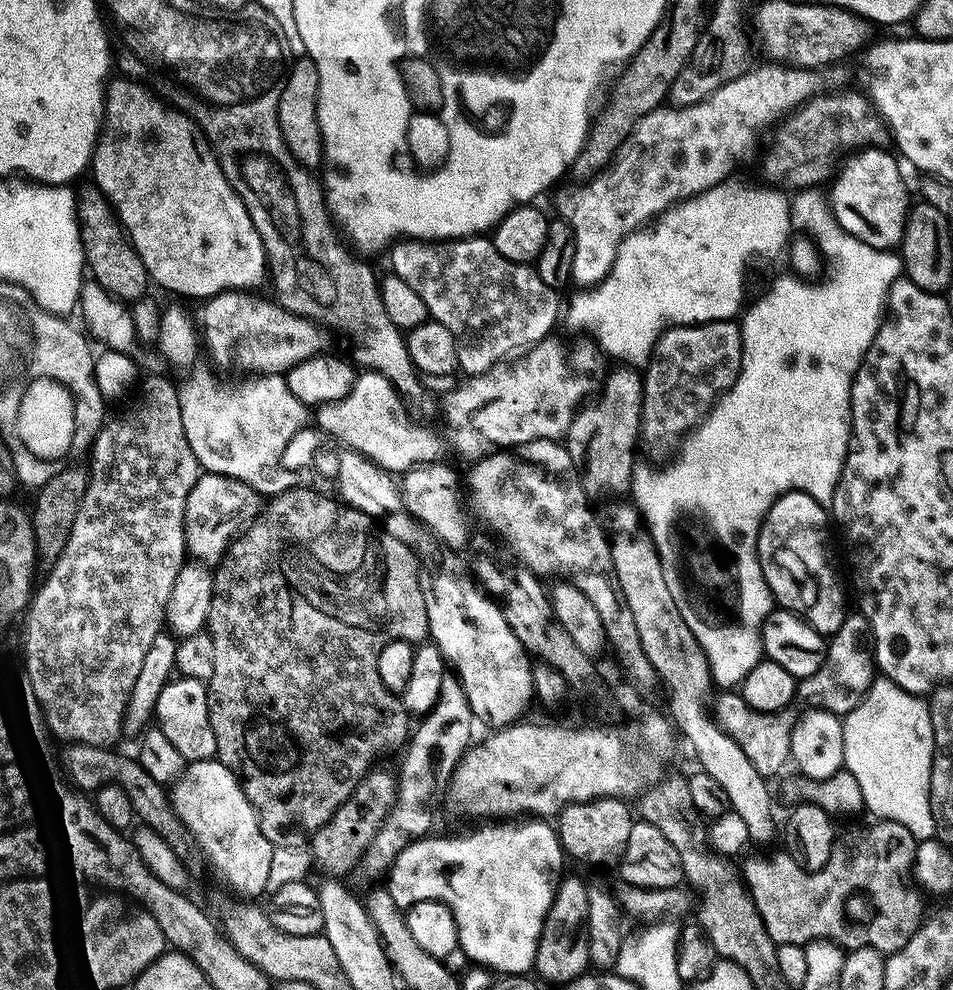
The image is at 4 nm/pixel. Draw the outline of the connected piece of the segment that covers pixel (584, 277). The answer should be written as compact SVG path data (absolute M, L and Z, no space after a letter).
M775 62L764 64L762 68L749 67L747 72L734 78L734 82L726 82L726 86L714 90L714 94L699 100L694 106L655 108L637 122L608 167L596 173L592 179L577 183L577 188L568 188L561 194L556 208L560 211L557 212L559 219L565 220L574 230L574 270L571 283L577 284L577 289L587 290L601 284L614 266L618 246L630 233L645 227L672 205L725 183L731 177L728 175L736 160L746 159L755 150L756 139L763 128L771 129L825 87L824 80L820 77L823 75L819 71Z

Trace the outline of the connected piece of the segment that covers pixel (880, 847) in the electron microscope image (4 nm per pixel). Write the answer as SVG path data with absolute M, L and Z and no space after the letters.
M876 820L871 823L872 824L866 825L865 828L852 828L849 832L841 831L839 835L837 835L836 844L832 848L830 862L826 862L826 866L822 866L817 872L809 872L807 868L803 868L803 866L786 850L780 850L780 852L774 853L773 856L752 856L745 862L744 872L742 868L743 883L746 885L748 893L752 895L752 900L756 903L758 914L762 918L762 922L766 926L766 930L775 944L806 945L815 940L832 940L835 944L839 944L840 947L845 950L854 948L873 948L879 952L891 954L898 950L902 950L902 946L906 946L906 942L910 942L910 938L914 938L914 934L920 929L921 924L923 924L926 919L923 900L925 897L917 891L912 881L918 841L910 834L910 830L906 830L906 826L902 826L898 822Z

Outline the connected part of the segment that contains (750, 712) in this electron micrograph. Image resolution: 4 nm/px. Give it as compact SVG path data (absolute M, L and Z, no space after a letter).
M736 690L721 691L714 700L716 723L726 735L734 738L734 742L738 742L738 746L742 746L746 758L750 758L758 774L766 778L778 775L783 770L784 763L786 765L789 763L792 755L790 750L792 728L798 719L797 713L792 711L791 707L787 707L780 712L755 712Z

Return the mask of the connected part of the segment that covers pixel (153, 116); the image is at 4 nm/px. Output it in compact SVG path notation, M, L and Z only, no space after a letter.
M113 79L107 85L104 93L104 123L100 129L100 138L96 142L96 152L92 155L90 176L93 176L92 180L95 186L104 193L105 198L112 204L129 243L132 244L132 248L137 252L143 266L148 271L149 281L153 285L161 284L166 291L173 292L176 296L197 296L197 301L200 302L207 300L210 296L217 296L220 292L256 290L256 287L263 280L265 283L266 277L269 275L268 256L264 252L262 238L258 234L242 198L238 198L238 194L230 186L226 174L222 174L222 166L216 153L212 151L212 145L204 139L196 125L183 112L165 103L151 87L145 86L135 79L127 79Z

